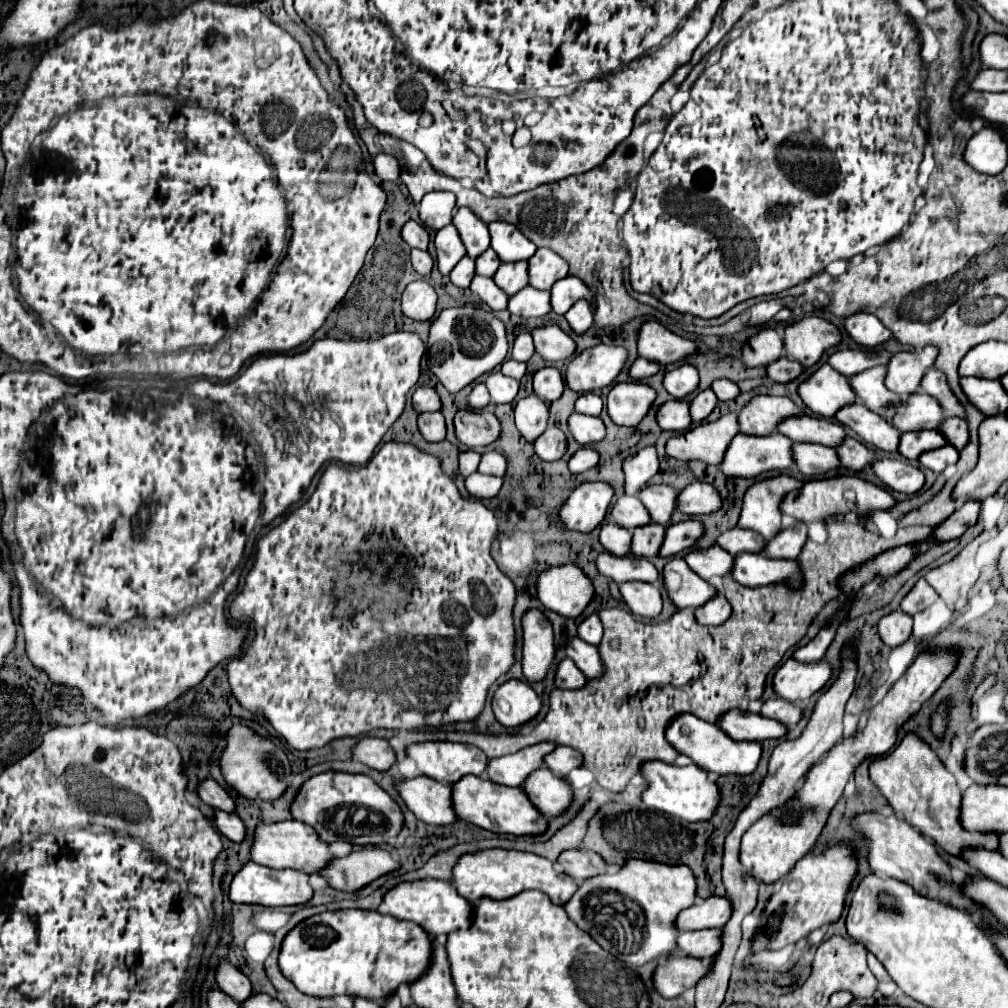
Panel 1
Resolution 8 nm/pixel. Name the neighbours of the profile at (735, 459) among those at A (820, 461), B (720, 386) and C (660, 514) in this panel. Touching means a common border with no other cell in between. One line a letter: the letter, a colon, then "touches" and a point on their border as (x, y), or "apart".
A: touches (792, 454)
B: apart
C: apart

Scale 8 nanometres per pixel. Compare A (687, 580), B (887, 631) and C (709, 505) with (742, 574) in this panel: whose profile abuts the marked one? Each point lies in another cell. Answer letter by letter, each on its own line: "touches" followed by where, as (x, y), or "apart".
A: apart
B: apart
C: apart

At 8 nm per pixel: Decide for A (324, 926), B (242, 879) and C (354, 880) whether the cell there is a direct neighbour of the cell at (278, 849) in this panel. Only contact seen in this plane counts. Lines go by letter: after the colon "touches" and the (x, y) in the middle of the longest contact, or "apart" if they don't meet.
A: apart
B: touches (279, 869)
C: touches (328, 864)

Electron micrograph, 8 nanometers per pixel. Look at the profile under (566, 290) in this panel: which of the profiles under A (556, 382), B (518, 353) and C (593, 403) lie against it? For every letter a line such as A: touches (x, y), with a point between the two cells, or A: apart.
A: apart
B: apart
C: apart

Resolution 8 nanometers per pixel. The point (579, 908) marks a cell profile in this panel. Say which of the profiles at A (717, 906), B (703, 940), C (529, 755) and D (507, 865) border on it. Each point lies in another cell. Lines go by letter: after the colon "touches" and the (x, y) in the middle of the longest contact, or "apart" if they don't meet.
A: touches (680, 912)
B: touches (676, 940)
C: apart
D: touches (572, 895)

